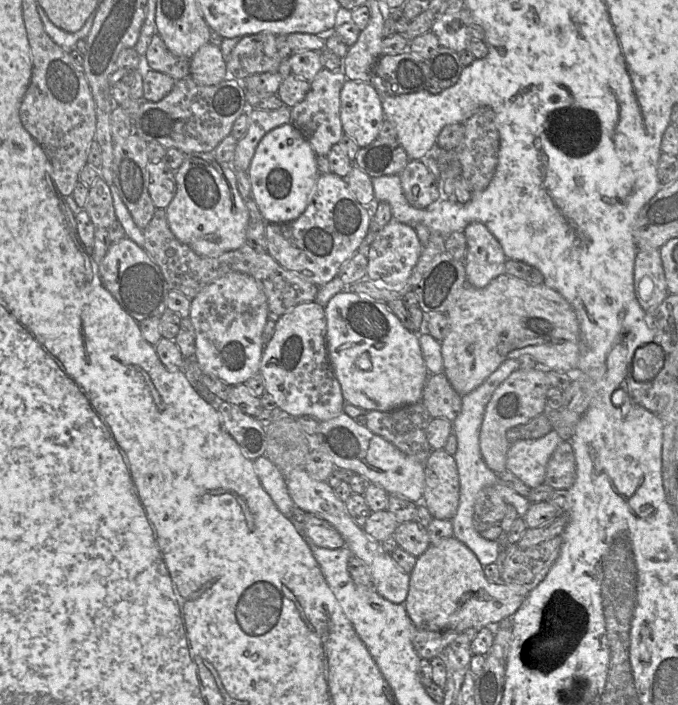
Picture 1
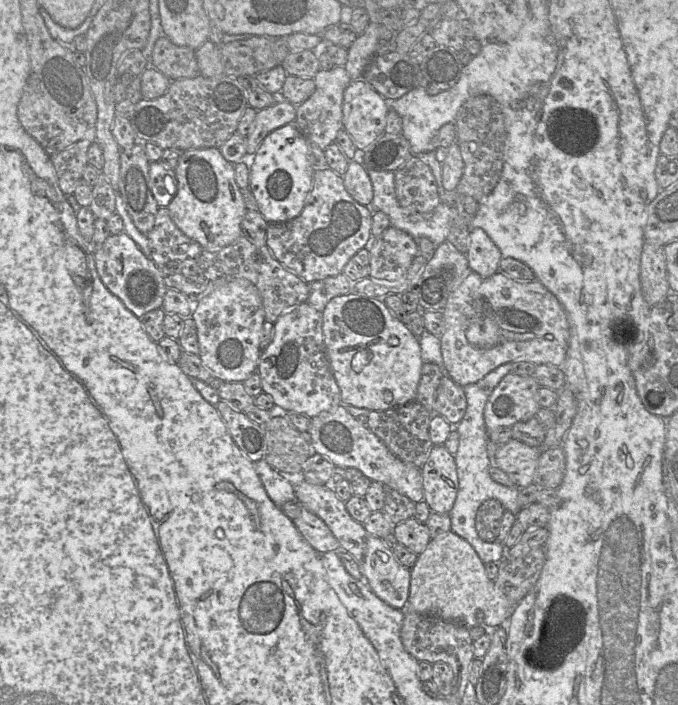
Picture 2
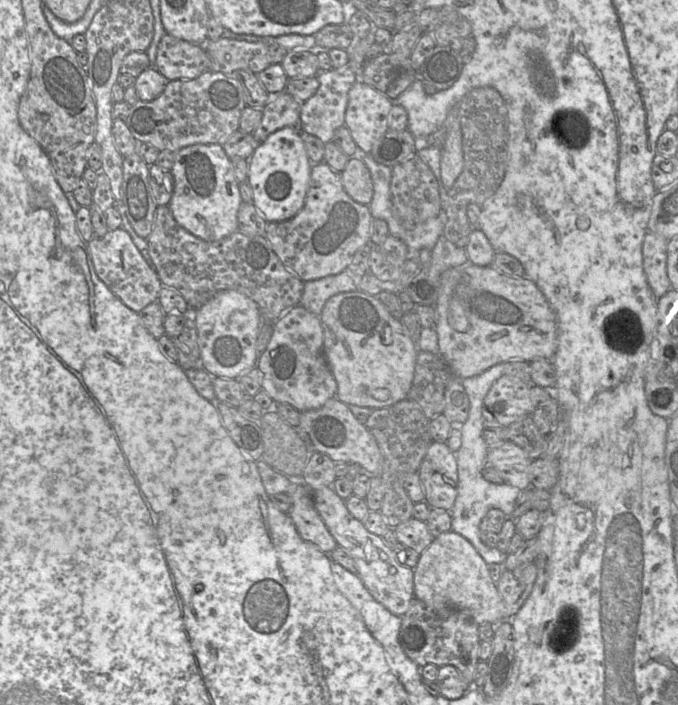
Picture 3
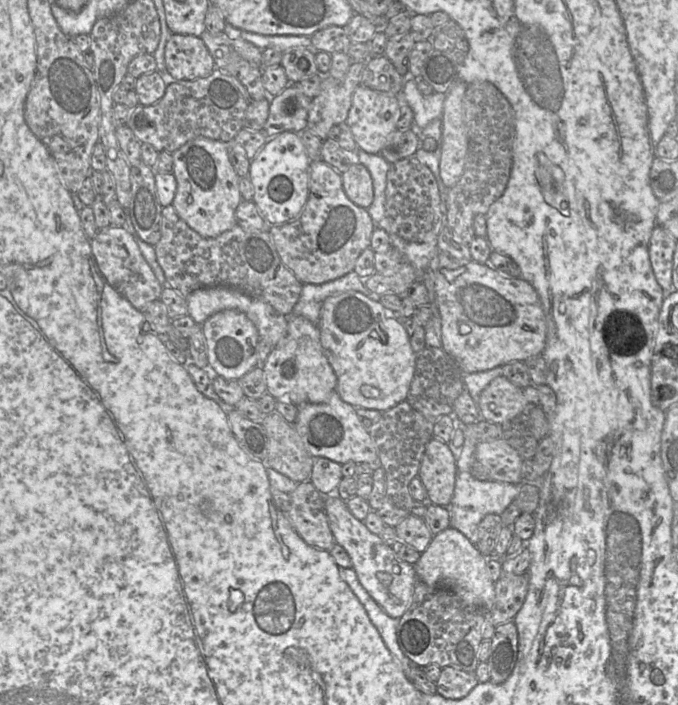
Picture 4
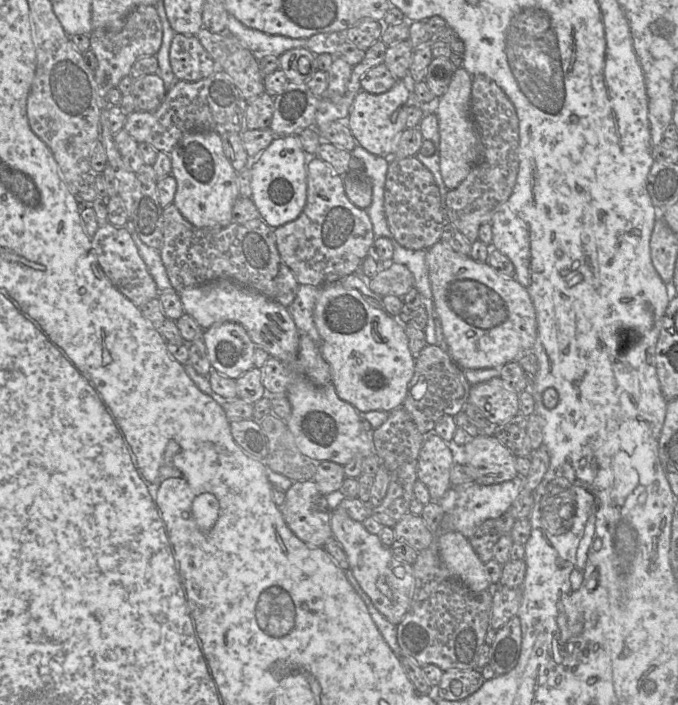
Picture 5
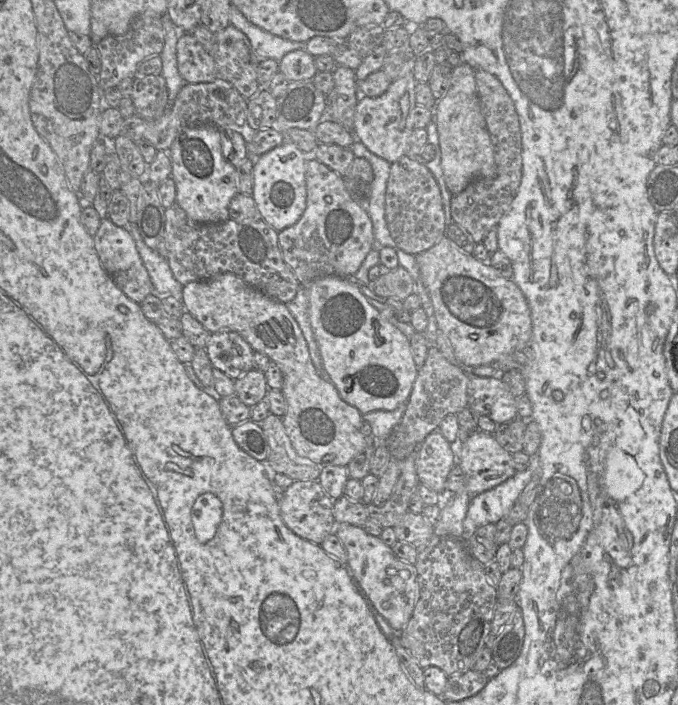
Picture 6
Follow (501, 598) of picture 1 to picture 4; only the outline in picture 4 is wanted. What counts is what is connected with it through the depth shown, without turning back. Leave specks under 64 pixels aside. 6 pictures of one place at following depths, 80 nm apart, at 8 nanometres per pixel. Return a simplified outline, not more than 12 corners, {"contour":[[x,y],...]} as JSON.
{"contour":[[459,530],[434,535],[418,580],[490,611],[487,557]]}

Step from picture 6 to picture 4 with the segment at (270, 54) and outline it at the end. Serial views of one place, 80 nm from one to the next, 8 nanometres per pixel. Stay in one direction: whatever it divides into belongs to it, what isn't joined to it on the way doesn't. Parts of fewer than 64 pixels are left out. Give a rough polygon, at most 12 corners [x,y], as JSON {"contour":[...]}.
{"contour":[[226,23],[231,39],[243,39],[261,50],[285,53],[312,47],[309,36],[261,35]]}

